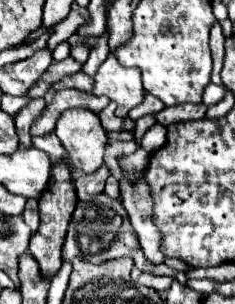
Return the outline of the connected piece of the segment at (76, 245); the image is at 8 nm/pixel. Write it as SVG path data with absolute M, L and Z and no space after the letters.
M78 202L76 204L76 210L72 214L70 226L68 226L68 234L66 234L66 240L64 240L62 256L68 262L74 256L78 256L78 258L82 258L86 262L92 262L92 264L100 264L100 262L106 262L106 260L130 256L134 260L136 268L140 268L142 272L164 276L166 270L170 270L166 266L148 262L142 256L142 250L140 248L138 250L132 250L130 246L122 244L120 236L124 236L124 234L132 234L132 226L130 226L130 220L126 218L126 210L124 210L124 206L120 202Z

